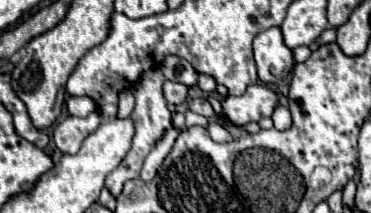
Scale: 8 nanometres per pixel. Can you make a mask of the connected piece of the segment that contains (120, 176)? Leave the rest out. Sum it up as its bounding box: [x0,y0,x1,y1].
[105,67,171,197]

